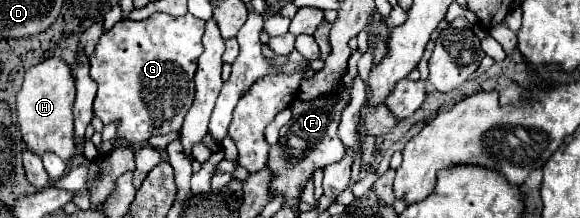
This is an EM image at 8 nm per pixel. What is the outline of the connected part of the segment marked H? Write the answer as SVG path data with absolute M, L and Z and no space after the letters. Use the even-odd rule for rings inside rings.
M48 58L26 72L16 104L18 104L18 122L22 130L22 140L30 152L38 156L44 156L44 152L54 152L64 162L70 162L74 158L76 154L74 114L72 114L74 92L76 88L70 68L58 58Z

